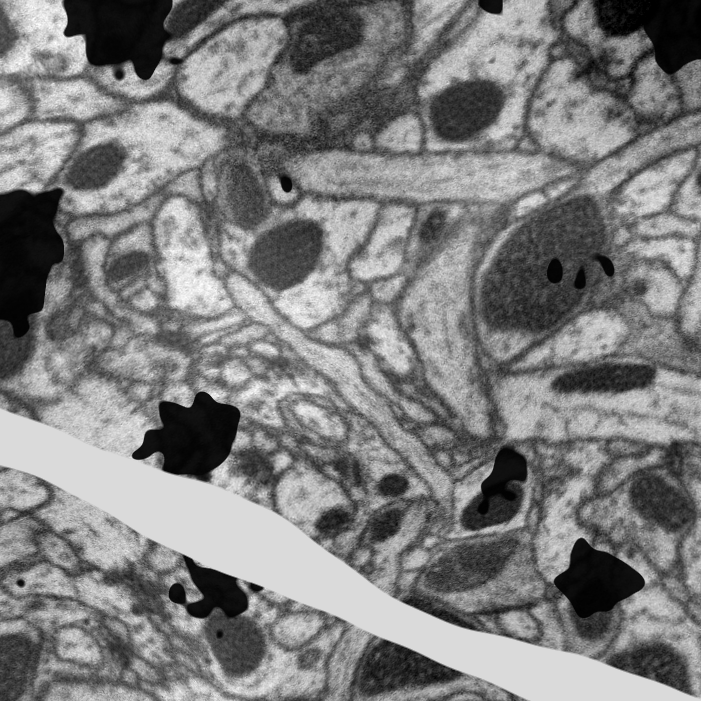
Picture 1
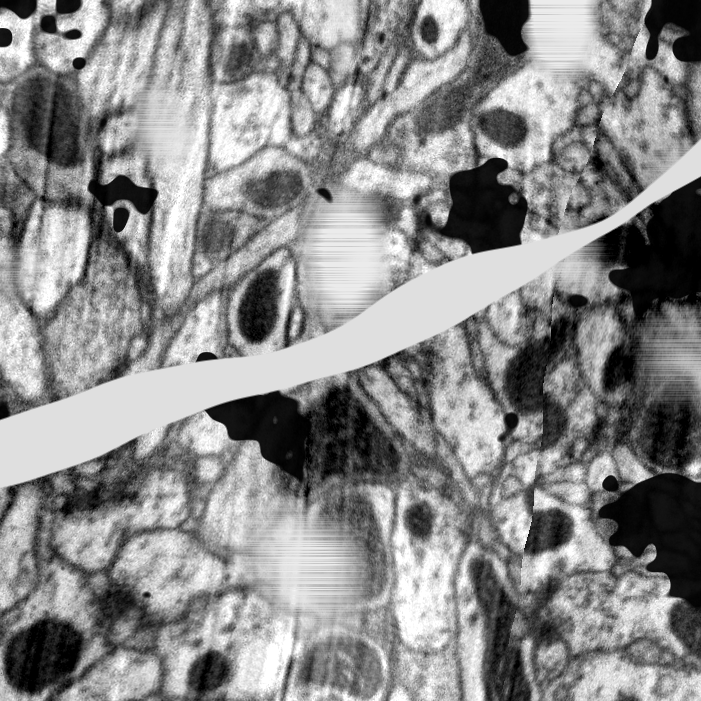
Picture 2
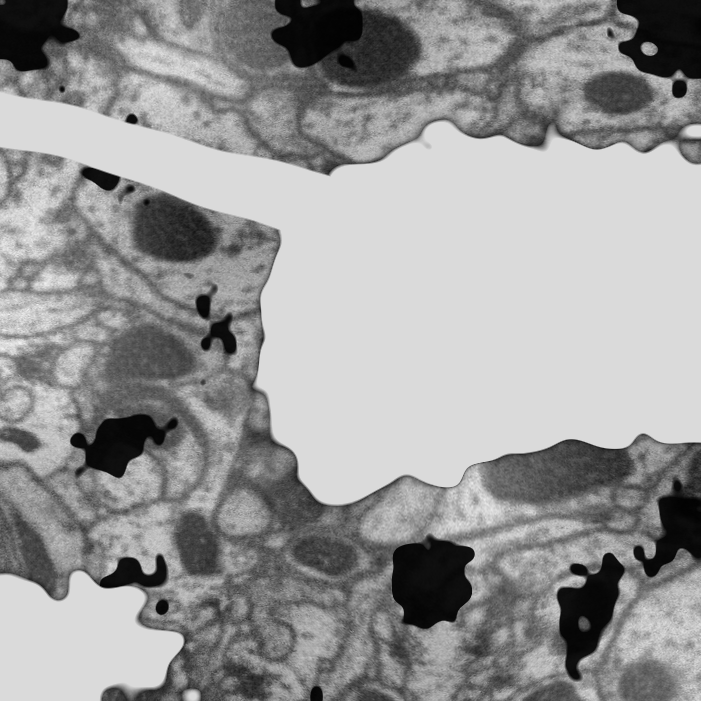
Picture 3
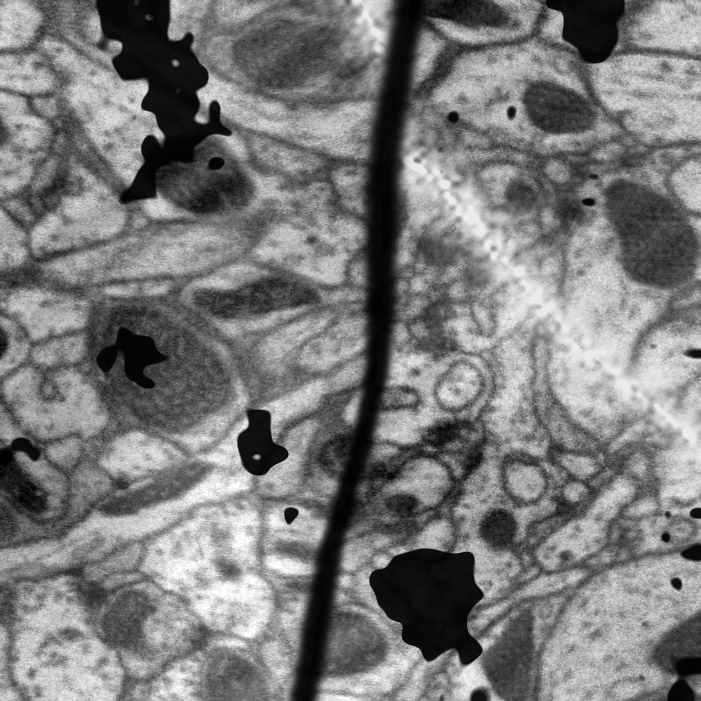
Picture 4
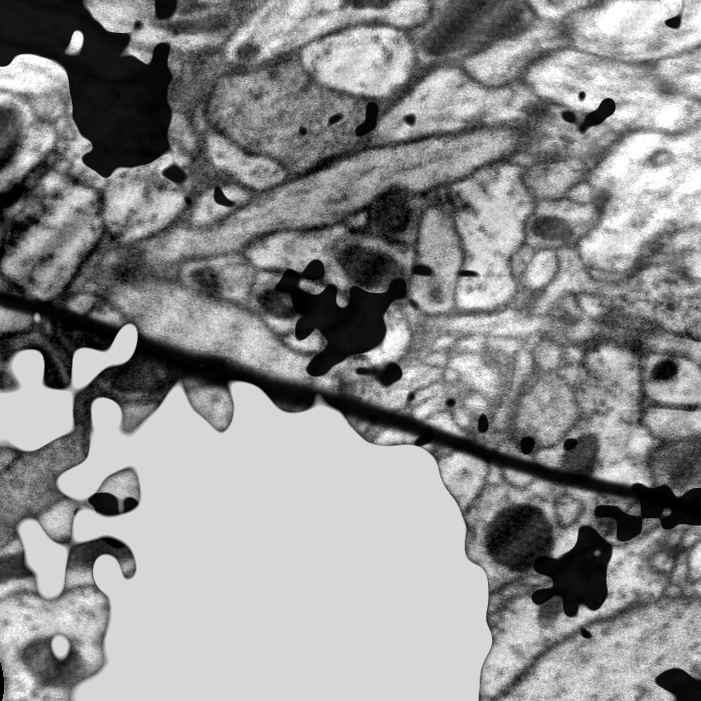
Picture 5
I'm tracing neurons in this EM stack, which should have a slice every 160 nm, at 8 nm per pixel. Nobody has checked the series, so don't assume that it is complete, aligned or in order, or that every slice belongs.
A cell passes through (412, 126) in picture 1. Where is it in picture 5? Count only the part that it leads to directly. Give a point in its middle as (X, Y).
(209, 208)

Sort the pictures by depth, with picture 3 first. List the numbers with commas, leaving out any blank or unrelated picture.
3, 4, 1, 5, 2

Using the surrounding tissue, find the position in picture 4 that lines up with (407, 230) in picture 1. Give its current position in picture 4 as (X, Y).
(304, 264)

